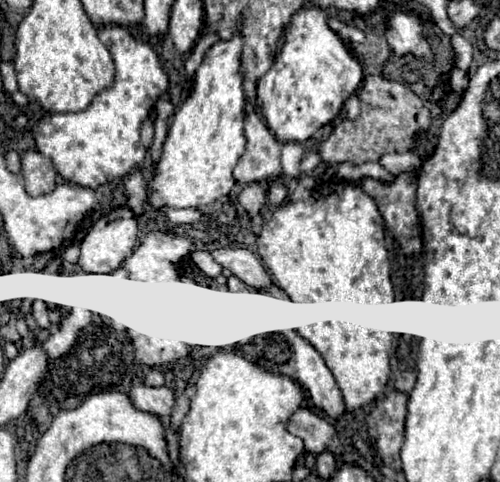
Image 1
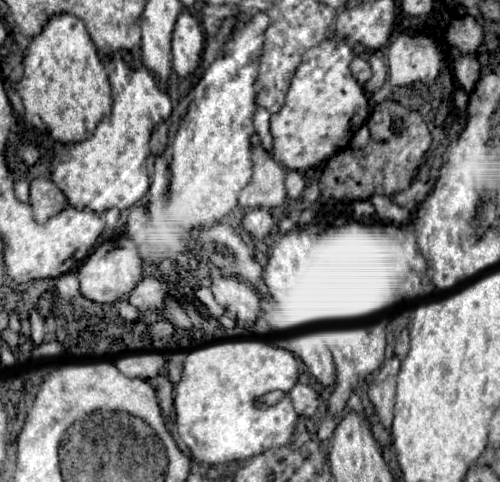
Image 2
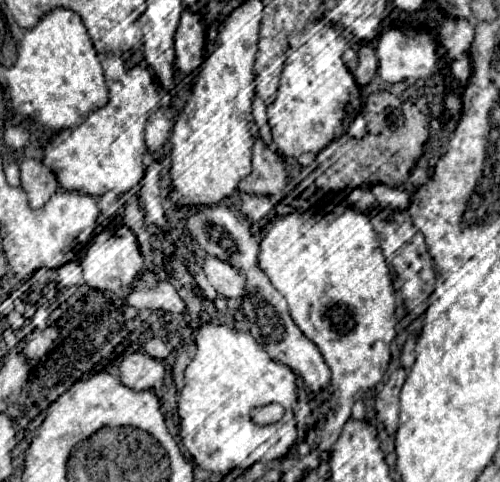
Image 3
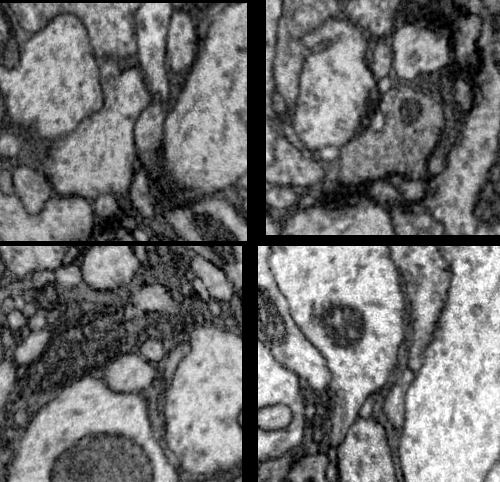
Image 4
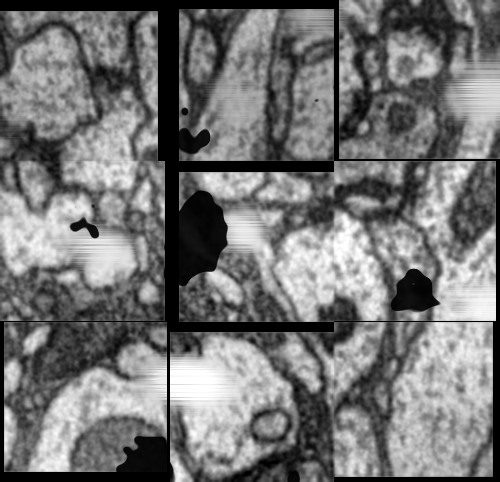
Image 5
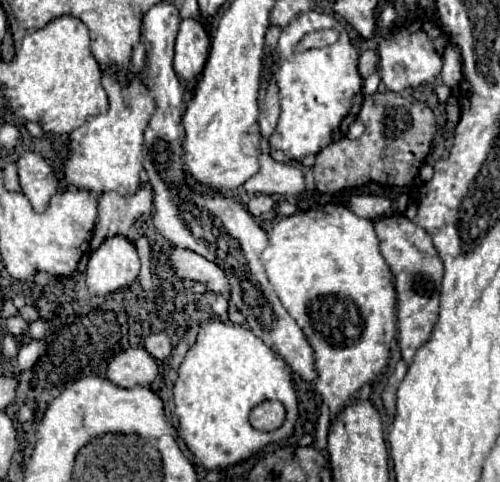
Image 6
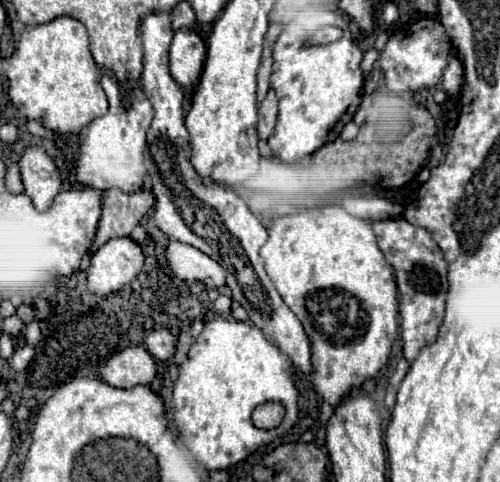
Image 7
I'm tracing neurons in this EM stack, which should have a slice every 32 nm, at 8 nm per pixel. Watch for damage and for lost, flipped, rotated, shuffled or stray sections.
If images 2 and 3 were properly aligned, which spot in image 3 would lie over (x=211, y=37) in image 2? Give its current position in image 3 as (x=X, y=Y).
(x=211, y=32)

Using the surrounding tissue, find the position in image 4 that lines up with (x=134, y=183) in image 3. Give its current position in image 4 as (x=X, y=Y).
(x=125, y=183)

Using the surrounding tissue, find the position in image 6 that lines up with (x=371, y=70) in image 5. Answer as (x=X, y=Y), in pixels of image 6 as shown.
(x=365, y=72)

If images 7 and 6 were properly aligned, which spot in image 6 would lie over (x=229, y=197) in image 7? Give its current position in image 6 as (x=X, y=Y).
(x=228, y=199)

